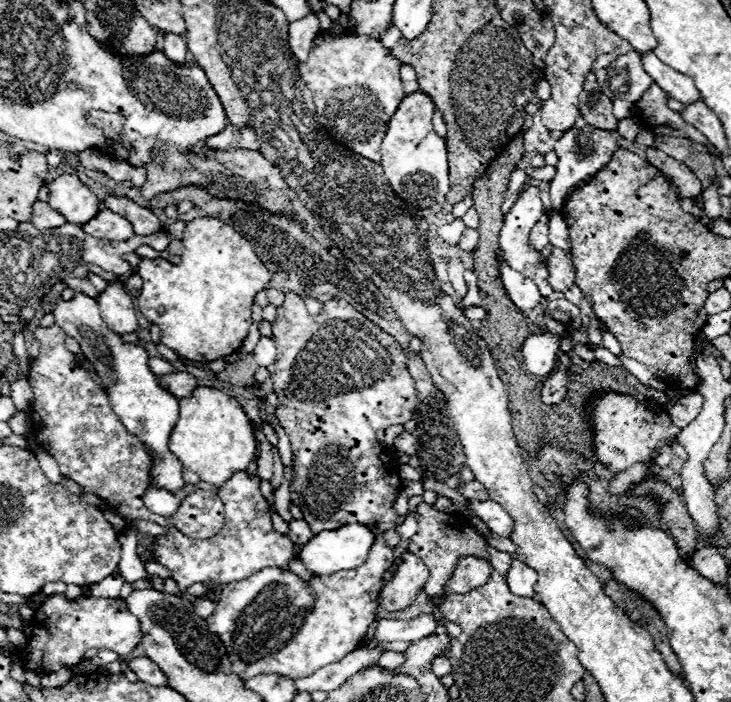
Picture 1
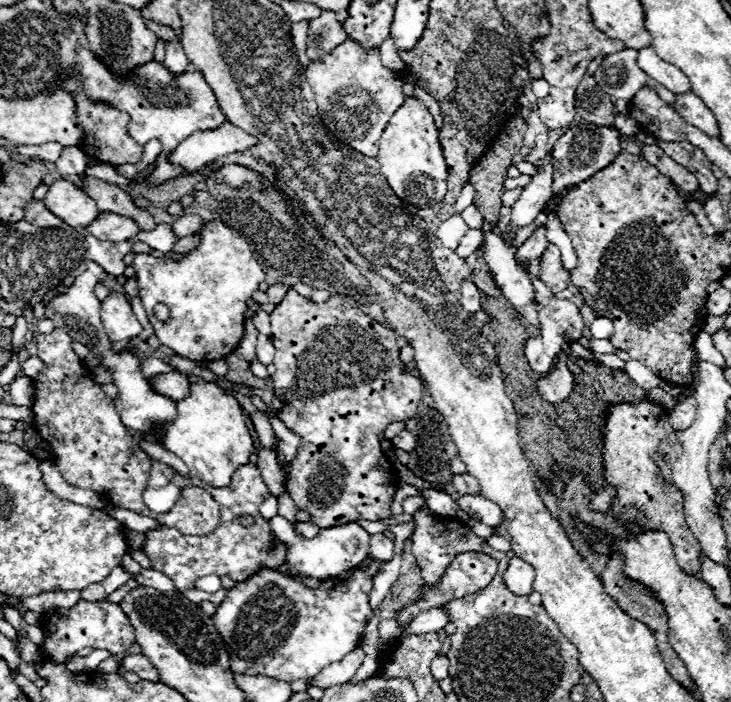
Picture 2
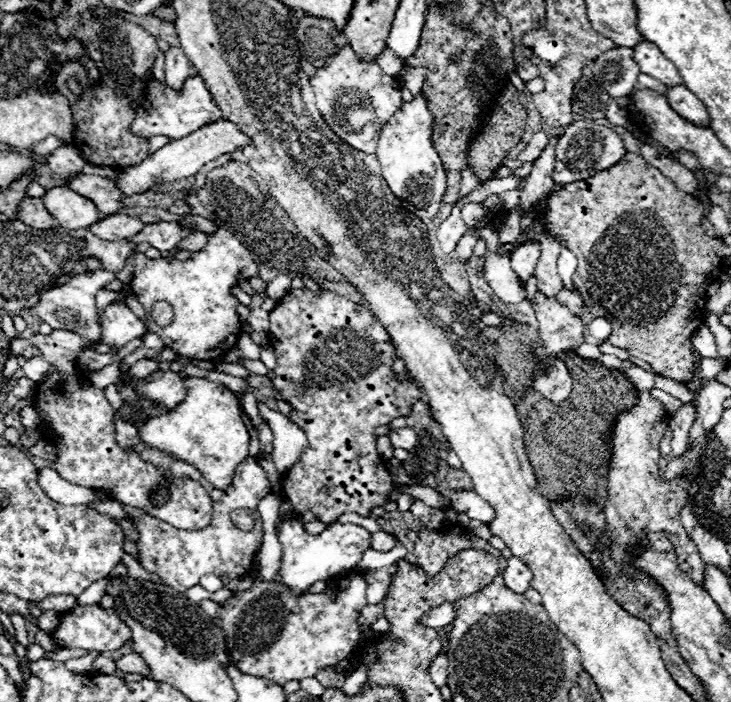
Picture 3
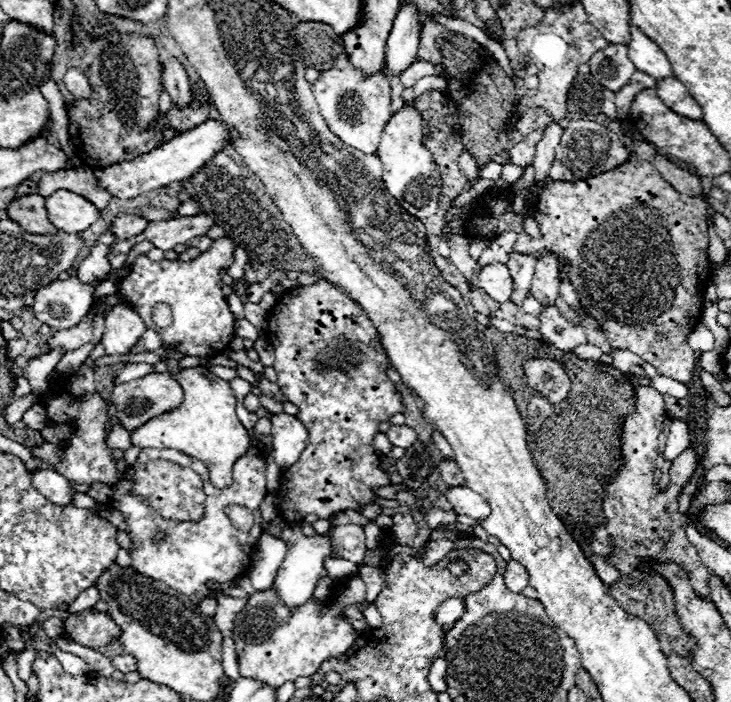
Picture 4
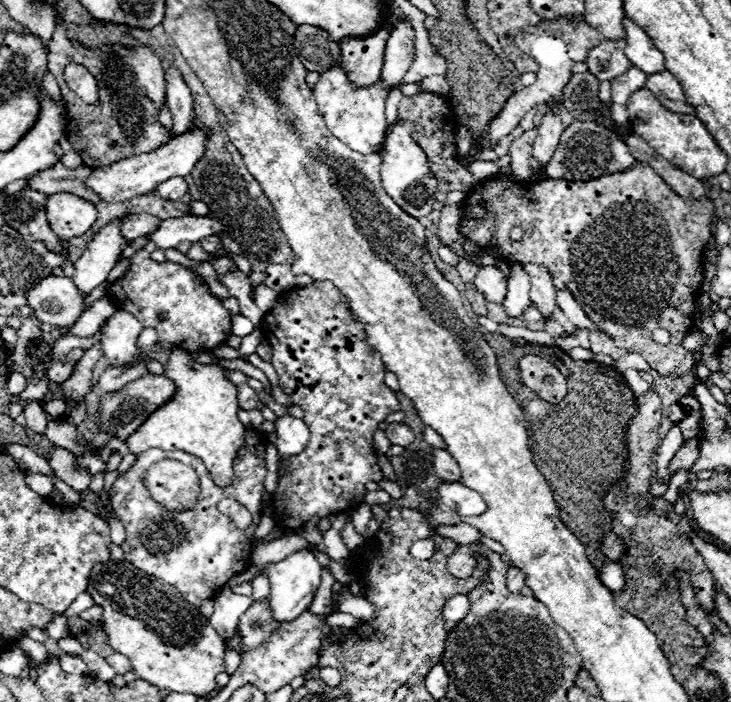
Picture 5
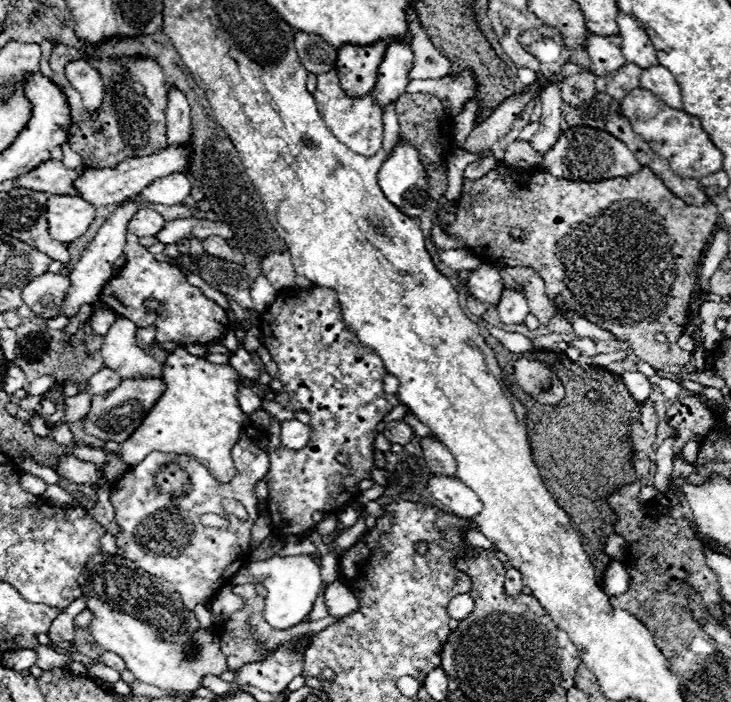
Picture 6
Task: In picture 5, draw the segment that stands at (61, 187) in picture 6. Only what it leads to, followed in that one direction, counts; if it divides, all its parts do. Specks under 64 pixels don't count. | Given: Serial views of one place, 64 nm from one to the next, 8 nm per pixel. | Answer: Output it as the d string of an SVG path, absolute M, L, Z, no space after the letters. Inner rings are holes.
M56 162L56 166L48 170L40 170L40 174L32 174L32 178L28 178L28 184L32 190L44 192L46 196L52 196L58 192L70 192L80 198L86 198L88 202L98 204L100 198L84 186L84 180L88 178L90 172L92 170L84 164L72 170L72 168L66 168L62 162Z

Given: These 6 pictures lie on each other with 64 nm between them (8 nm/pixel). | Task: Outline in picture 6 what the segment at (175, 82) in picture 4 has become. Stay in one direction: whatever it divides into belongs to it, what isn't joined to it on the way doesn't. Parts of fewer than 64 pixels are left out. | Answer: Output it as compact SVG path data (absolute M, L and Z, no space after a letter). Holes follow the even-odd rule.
M168 92L166 108L166 126L168 126L168 144L186 146L190 142L190 106L182 92Z

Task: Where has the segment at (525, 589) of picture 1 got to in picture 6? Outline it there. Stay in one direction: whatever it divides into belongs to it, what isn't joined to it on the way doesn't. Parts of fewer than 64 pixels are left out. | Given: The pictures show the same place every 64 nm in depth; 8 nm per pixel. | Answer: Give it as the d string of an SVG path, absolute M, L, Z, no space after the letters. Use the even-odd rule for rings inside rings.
M510 568L508 572L506 572L506 576L504 576L504 588L506 588L506 592L510 594L510 596L518 596L520 592L522 592L522 576L520 576L520 572L518 570L514 570L514 568Z

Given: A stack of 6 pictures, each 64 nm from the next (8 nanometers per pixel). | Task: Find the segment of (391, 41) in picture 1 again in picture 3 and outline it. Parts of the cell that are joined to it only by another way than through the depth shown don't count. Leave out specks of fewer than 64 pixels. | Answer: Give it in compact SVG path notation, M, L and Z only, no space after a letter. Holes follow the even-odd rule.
M386 46L384 52L380 54L378 64L386 74L392 74L392 78L398 79L398 72L402 70L402 62L394 58L394 54L392 54L392 50L390 50L388 46Z

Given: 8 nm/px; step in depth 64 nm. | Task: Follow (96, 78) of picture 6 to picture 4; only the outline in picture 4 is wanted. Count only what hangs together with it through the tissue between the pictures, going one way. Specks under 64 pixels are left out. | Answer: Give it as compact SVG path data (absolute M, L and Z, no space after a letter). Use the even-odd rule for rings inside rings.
M72 68L66 72L64 76L64 82L66 82L66 88L76 96L76 98L84 98L88 100L92 96L92 86L88 82L88 76L80 70L80 68Z

